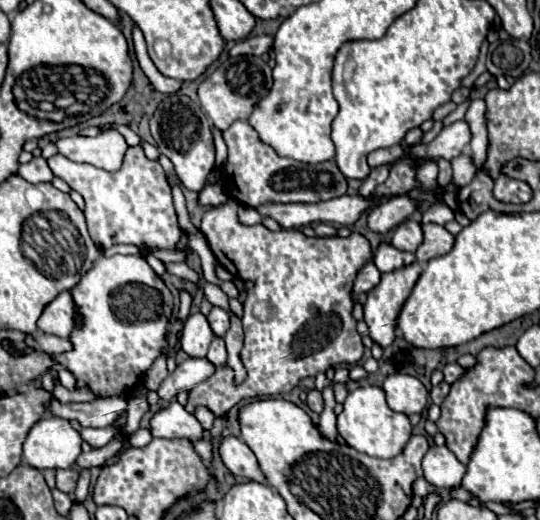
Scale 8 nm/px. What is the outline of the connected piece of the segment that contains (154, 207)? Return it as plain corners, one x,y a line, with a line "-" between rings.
142,145
128,147
122,167
118,171
106,171
86,163
68,161
56,153
48,159
48,167
72,189
84,197
84,215
88,231
98,249
110,249
118,243
140,247
140,257
150,249
174,249
182,237
178,217
172,203
172,187
158,161
150,161

